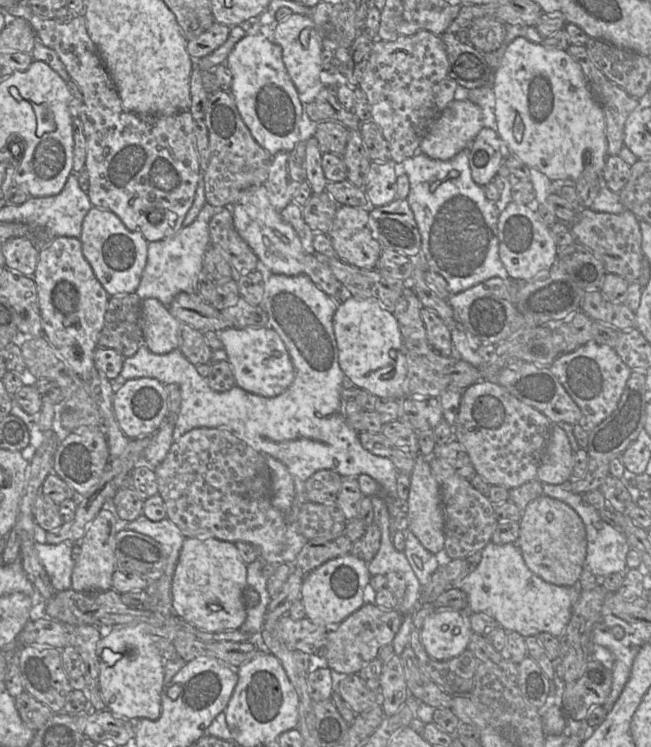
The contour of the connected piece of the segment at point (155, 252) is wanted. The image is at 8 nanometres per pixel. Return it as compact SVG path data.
M206 202L190 225L183 226L165 239L148 242L146 265L135 291L141 300L155 298L168 307L174 297L181 292L196 293L204 254L210 246L209 222L214 214L215 207Z

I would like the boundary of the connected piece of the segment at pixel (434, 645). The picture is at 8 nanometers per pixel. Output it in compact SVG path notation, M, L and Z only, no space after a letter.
M440 607L429 615L419 630L428 655L444 661L463 653L473 634L467 612Z

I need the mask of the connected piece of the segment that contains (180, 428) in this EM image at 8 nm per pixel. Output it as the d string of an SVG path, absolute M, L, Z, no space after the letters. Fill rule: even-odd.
M267 273L261 308L268 316L268 327L274 329L282 339L291 358L295 378L280 395L263 397L252 394L238 386L228 391L212 390L206 378L187 360L179 349L166 354L154 354L142 342L137 352L125 357L119 375L110 379L113 392L120 389L126 380L140 377L154 378L163 384L175 383L180 388L181 403L172 438L179 440L194 428L227 430L243 440L255 451L282 462L294 482L295 496L290 510L285 515L286 547L281 554L281 563L293 565L297 555L308 540L297 532L297 516L301 506L307 502L305 482L319 470L332 470L342 477L358 477L367 474L380 485L380 494L371 497L373 522L381 531L380 548L368 563L371 576L400 572L406 582L406 591L397 609L404 617L399 631L391 642L394 653L399 655L410 646L413 614L420 604L421 584L412 570L404 552L395 549L389 532L390 514L387 499L398 500L397 476L399 471L389 457L374 455L360 443L359 432L348 423L341 401L345 374L338 361L338 348L333 331L333 317L338 303L316 286L309 276L300 274L286 276Z

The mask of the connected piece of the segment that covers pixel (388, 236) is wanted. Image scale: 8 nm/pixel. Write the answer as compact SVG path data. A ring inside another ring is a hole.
M395 199L388 205L369 211L369 226L372 236L382 248L389 248L409 257L414 257L421 251L421 235L407 199Z

